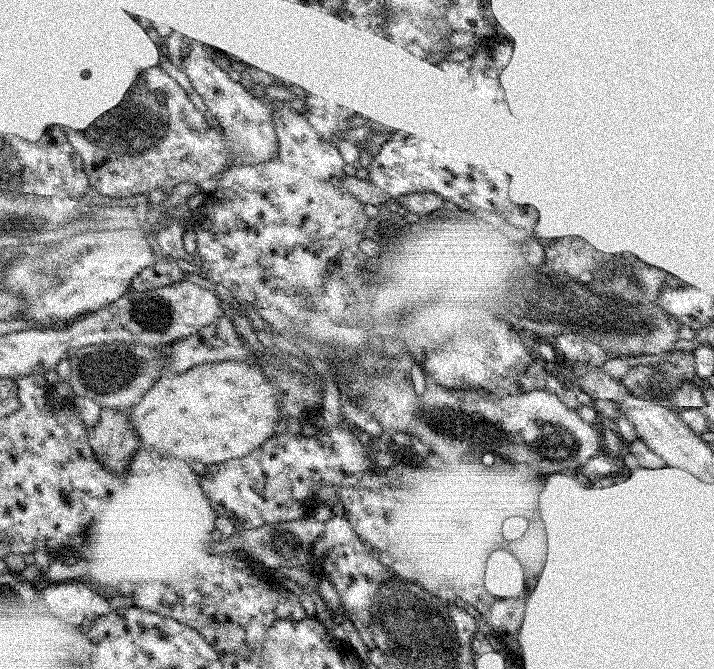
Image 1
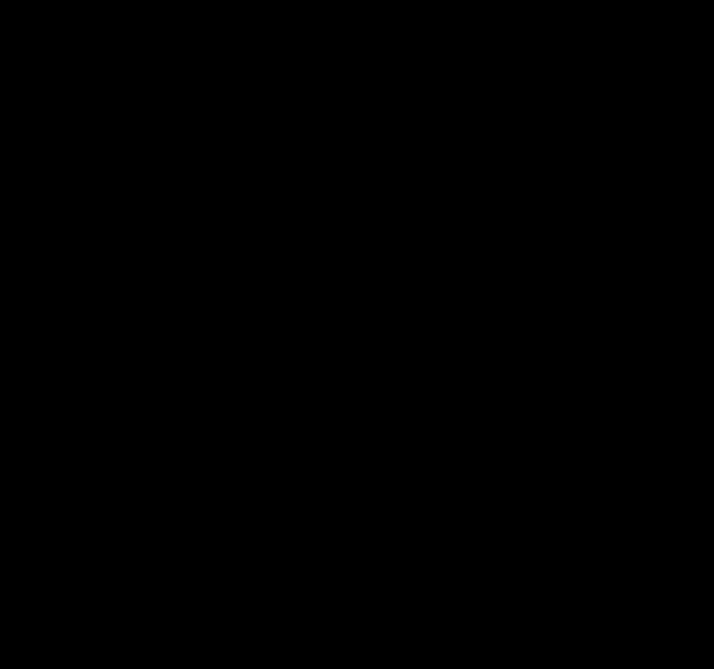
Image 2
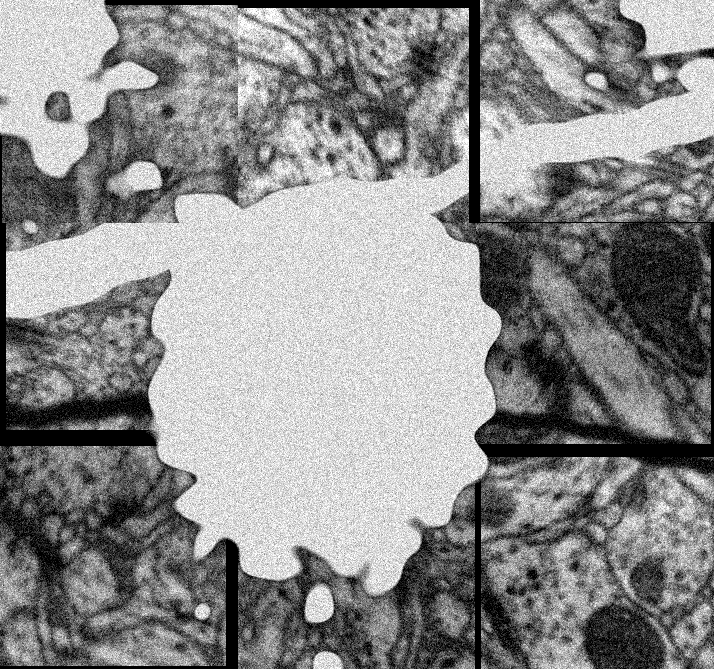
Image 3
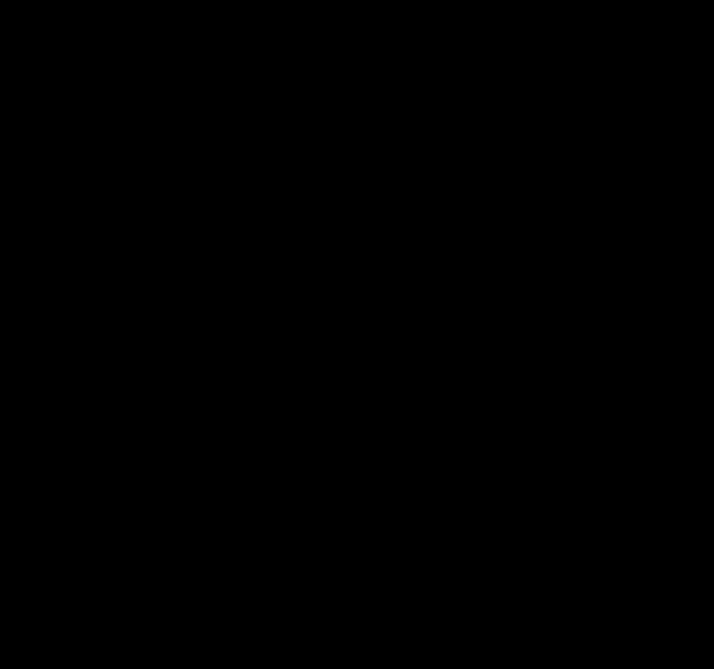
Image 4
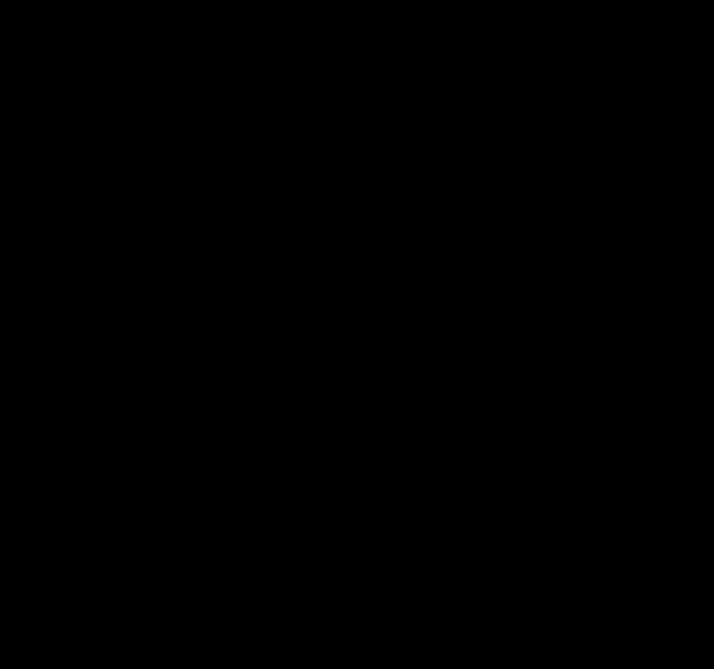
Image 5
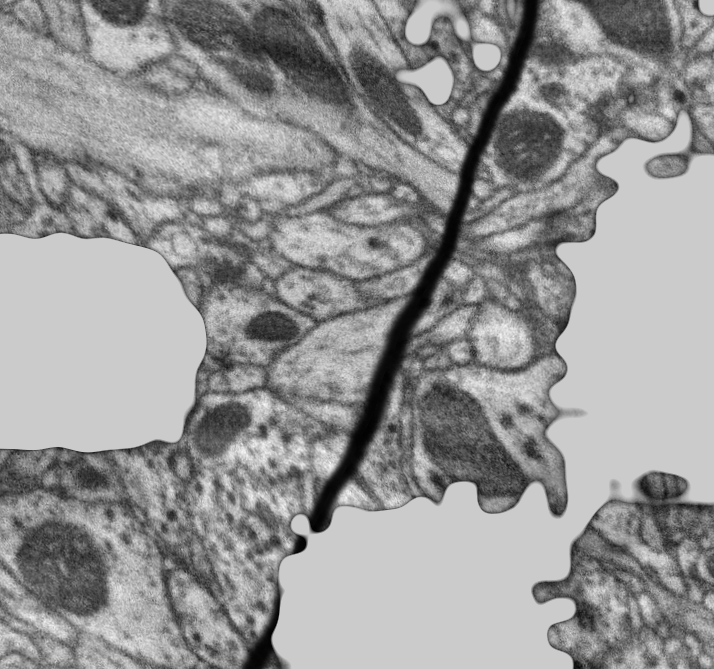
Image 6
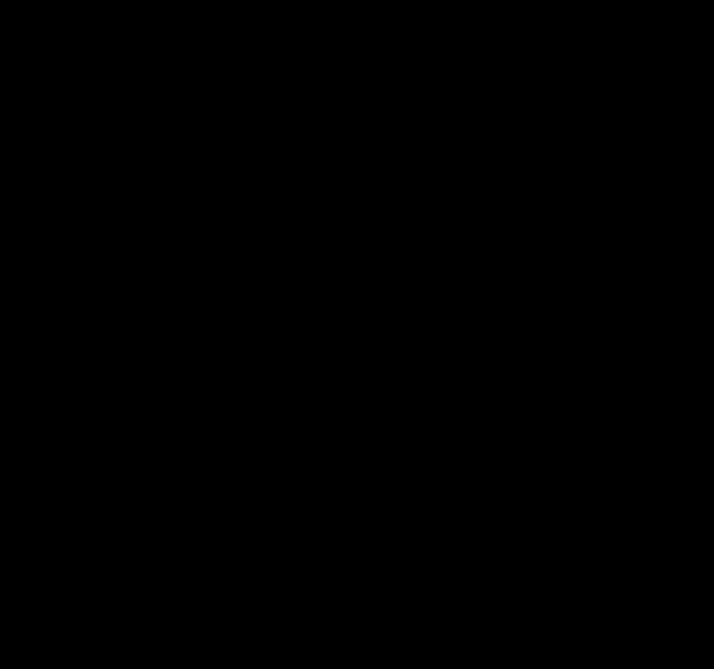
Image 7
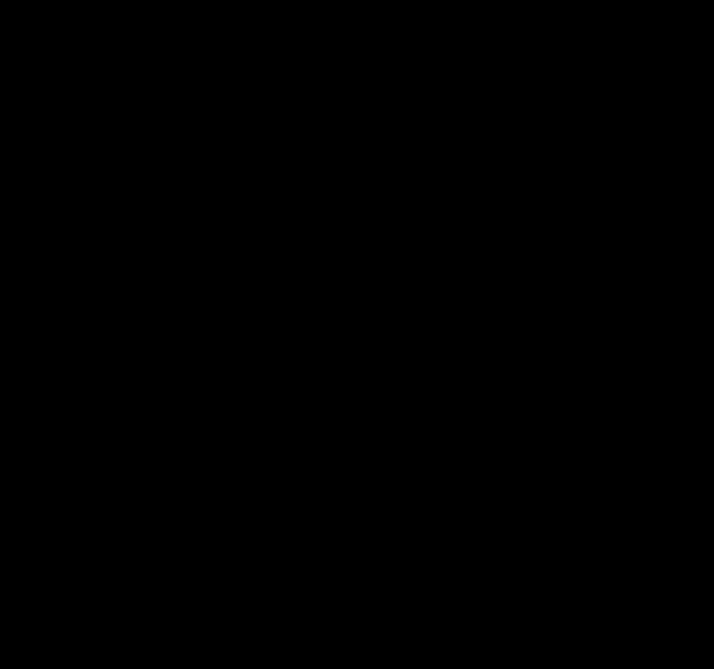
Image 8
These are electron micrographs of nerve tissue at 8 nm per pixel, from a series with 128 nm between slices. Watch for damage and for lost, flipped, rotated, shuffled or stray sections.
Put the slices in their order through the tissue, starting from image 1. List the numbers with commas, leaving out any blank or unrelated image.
1, 3, 6

